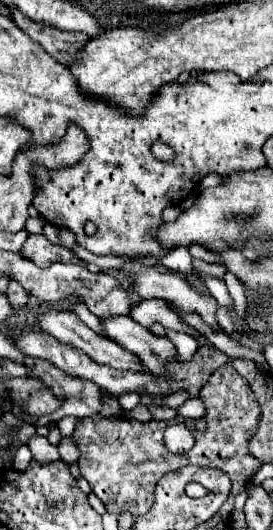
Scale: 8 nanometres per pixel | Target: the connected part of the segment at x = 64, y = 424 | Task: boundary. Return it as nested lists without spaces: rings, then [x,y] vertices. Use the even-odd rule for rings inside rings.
[[[67,416],[58,421],[58,427],[62,437],[70,437],[72,436],[76,425],[78,423],[78,418],[73,416]]]

